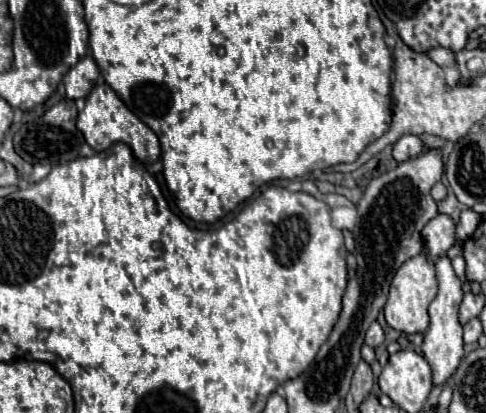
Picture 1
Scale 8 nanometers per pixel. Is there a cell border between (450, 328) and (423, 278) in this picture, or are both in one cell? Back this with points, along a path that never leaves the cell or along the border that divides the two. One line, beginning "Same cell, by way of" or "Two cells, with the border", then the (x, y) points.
Two cells, with the border (423, 334), (426, 333), (430, 324), (428, 307), (431, 305), (431, 302), (435, 299), (435, 296), (438, 292), (438, 280), (436, 277), (434, 262)

